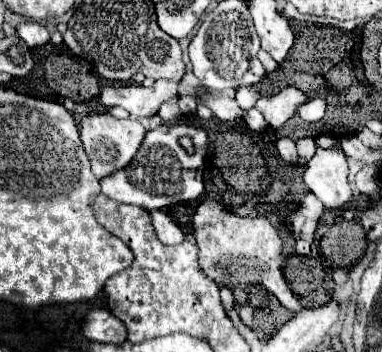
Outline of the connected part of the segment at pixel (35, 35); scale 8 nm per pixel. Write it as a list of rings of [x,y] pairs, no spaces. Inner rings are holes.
[[[32,21],[22,23],[22,25],[18,27],[18,35],[20,35],[30,47],[42,47],[42,45],[46,45],[46,43],[50,41],[48,29],[46,29],[44,25],[32,23]]]

